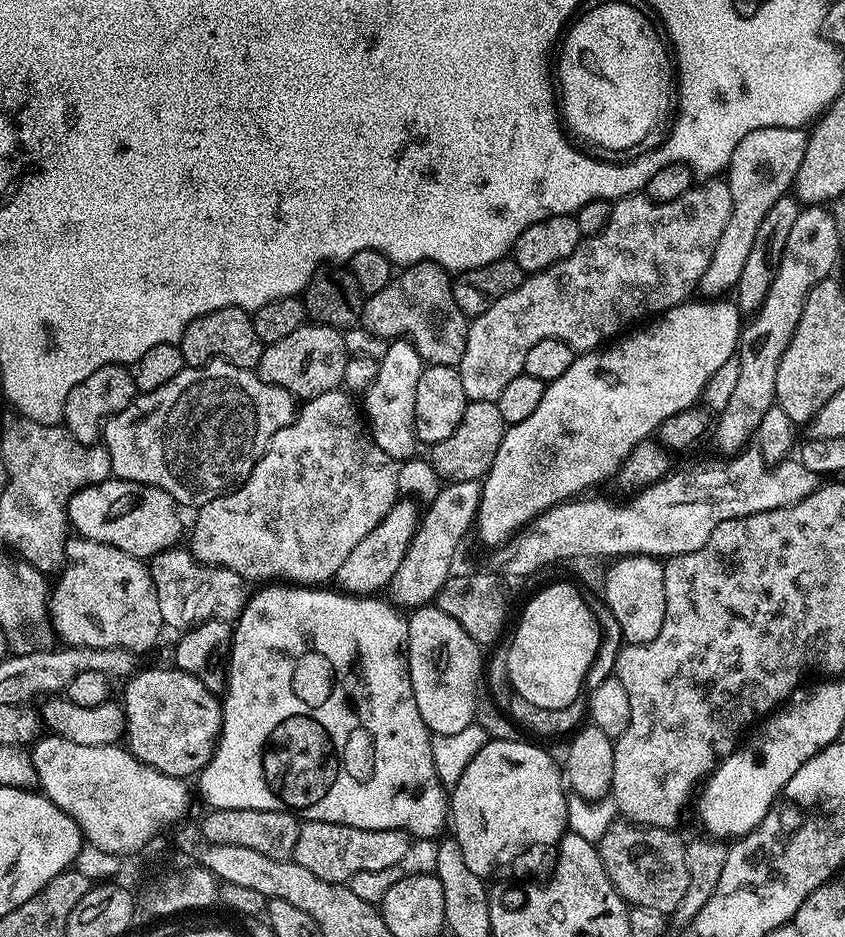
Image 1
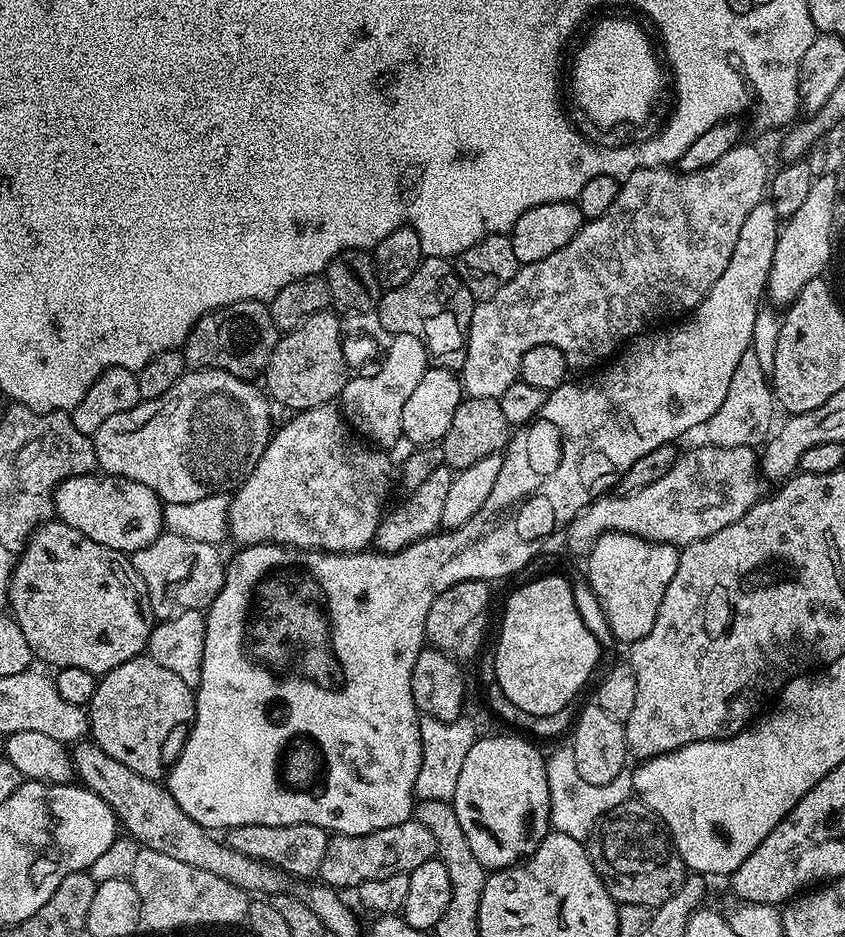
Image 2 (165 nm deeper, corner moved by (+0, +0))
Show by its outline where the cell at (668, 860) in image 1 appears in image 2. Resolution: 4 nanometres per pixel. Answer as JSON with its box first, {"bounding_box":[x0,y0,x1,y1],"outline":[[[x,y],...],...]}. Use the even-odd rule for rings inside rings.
{"bounding_box":[586,798,686,910],"outline":[[[639,798],[626,799],[601,817],[586,839],[586,847],[594,870],[598,870],[598,878],[602,878],[606,890],[617,905],[633,904],[653,910],[660,908],[662,902],[676,895],[686,875],[684,860],[672,845],[672,837],[668,835],[667,828]]]}

